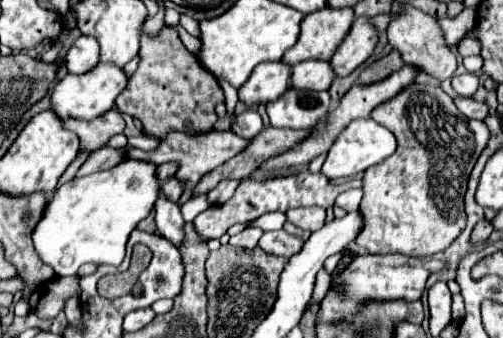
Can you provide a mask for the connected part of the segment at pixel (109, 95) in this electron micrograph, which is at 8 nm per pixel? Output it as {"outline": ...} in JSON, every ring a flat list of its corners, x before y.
{"outline":[[99,62,87,74,79,74,79,76,67,74,61,82,57,82,57,86,53,88,53,94,51,94,51,110,61,122,65,122,69,118,95,120,95,118,103,116,107,110,113,108,115,98,119,96,119,92,125,86,127,86,127,78,125,78,121,68,117,68,113,64]]}

